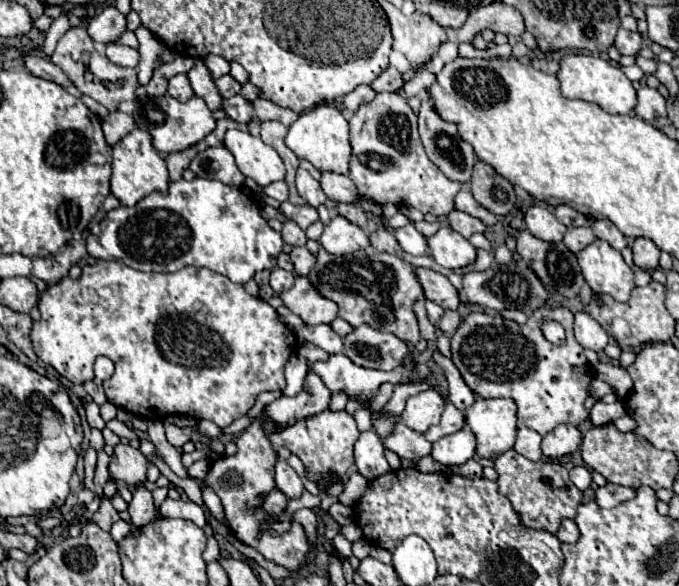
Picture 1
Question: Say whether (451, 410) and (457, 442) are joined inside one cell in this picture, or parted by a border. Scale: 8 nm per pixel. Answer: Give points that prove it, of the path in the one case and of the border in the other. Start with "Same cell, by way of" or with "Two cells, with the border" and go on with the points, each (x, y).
Two cells, with the border (433, 444), (436, 441), (438, 441), (438, 439), (441, 439), (446, 435), (456, 433), (456, 431), (460, 431), (460, 429), (463, 429), (466, 426)

